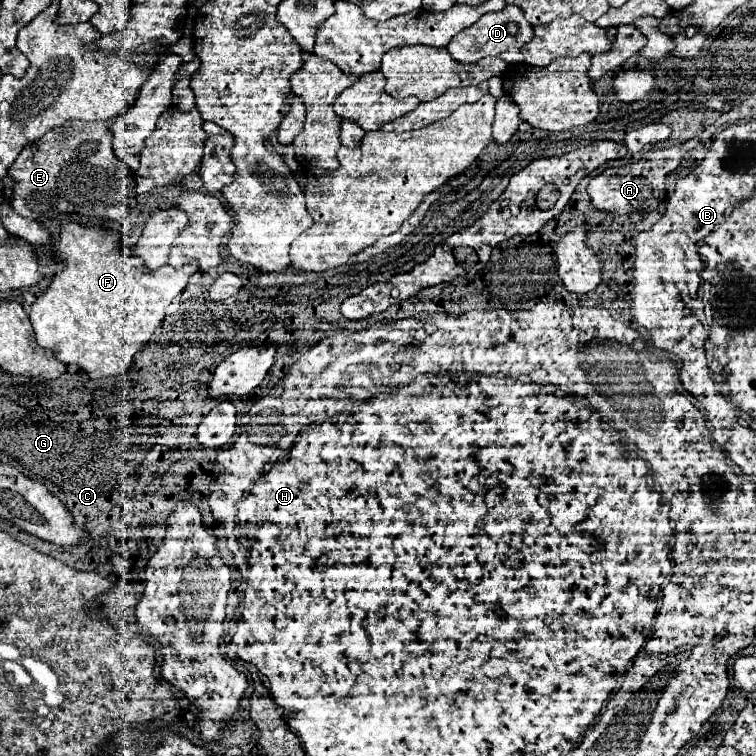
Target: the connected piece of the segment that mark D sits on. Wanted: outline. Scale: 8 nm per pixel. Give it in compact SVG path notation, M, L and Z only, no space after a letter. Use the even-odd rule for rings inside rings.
M506 5L502 11L492 11L492 13L482 15L478 23L454 35L452 41L446 45L446 49L452 55L452 59L460 63L476 63L484 57L500 57L506 63L522 63L524 55L520 53L520 49L524 43L532 39L532 35L534 31L532 31L532 25L526 21L524 11L520 11L520 7Z

